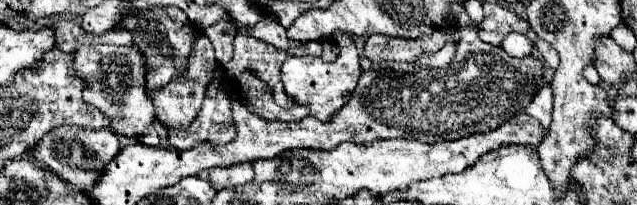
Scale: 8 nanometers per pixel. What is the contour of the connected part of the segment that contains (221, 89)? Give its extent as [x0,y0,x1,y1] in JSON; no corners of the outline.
[165,67,243,149]

